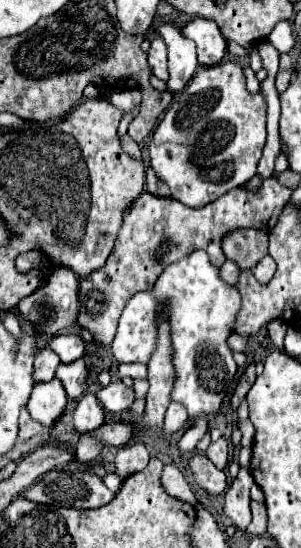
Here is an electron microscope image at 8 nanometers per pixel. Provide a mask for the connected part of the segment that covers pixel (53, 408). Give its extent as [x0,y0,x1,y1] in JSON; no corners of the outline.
[27,379,67,427]

